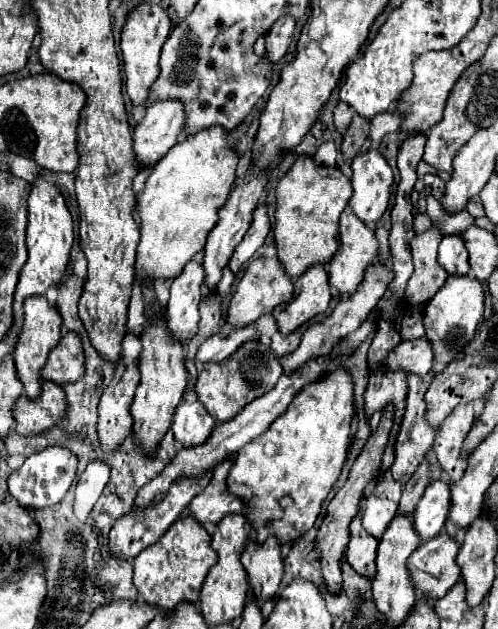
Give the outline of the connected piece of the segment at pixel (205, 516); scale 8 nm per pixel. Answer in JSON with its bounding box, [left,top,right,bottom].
[189,461,247,525]

